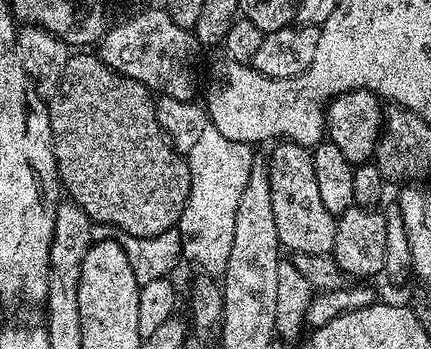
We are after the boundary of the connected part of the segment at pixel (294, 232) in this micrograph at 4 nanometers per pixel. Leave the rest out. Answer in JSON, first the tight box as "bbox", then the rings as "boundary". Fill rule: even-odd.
{"bbox":[267,140,337,254],"boundary":[[[288,140],[278,141],[273,148],[267,173],[280,245],[293,254],[329,254],[335,244],[337,218],[323,208],[312,153],[297,142]]]}

